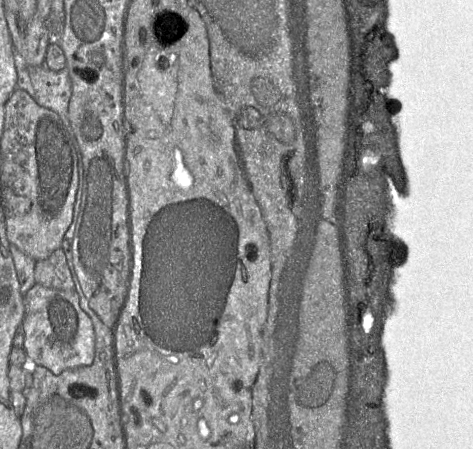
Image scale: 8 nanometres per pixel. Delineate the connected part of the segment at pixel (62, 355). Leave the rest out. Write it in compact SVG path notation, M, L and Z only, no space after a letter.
M35 284L31 289L27 291L27 293L24 294L23 302L24 302L25 314L21 326L25 332L24 350L28 359L32 361L31 362L32 366L40 365L50 370L54 374L60 374L65 370L83 367L83 366L89 366L93 363L95 357L95 335L94 335L93 325L89 316L81 309L79 303L79 297L74 289L58 290L58 289L47 288L40 284Z

